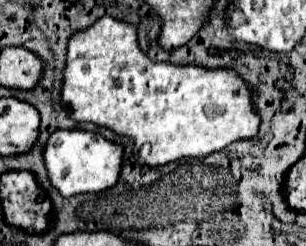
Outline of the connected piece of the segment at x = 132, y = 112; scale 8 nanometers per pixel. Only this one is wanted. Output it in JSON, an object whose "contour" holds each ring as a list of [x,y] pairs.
{"contour":[[[103,17],[97,25],[79,31],[67,47],[67,67],[61,91],[63,103],[71,109],[73,121],[103,125],[117,135],[127,135],[135,141],[135,149],[151,145],[151,153],[141,163],[155,167],[183,157],[207,157],[227,145],[243,139],[253,139],[259,133],[261,117],[253,103],[253,89],[233,69],[203,69],[201,65],[157,63],[141,51],[137,41],[137,25]]]}

